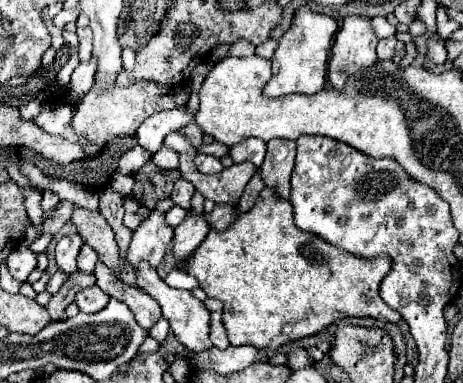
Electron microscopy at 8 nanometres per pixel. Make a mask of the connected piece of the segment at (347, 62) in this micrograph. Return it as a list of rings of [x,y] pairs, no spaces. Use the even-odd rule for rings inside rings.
[[[348,16],[342,22],[342,30],[336,34],[332,56],[328,62],[328,82],[334,90],[344,90],[346,80],[360,68],[376,64],[378,38],[368,18]]]

